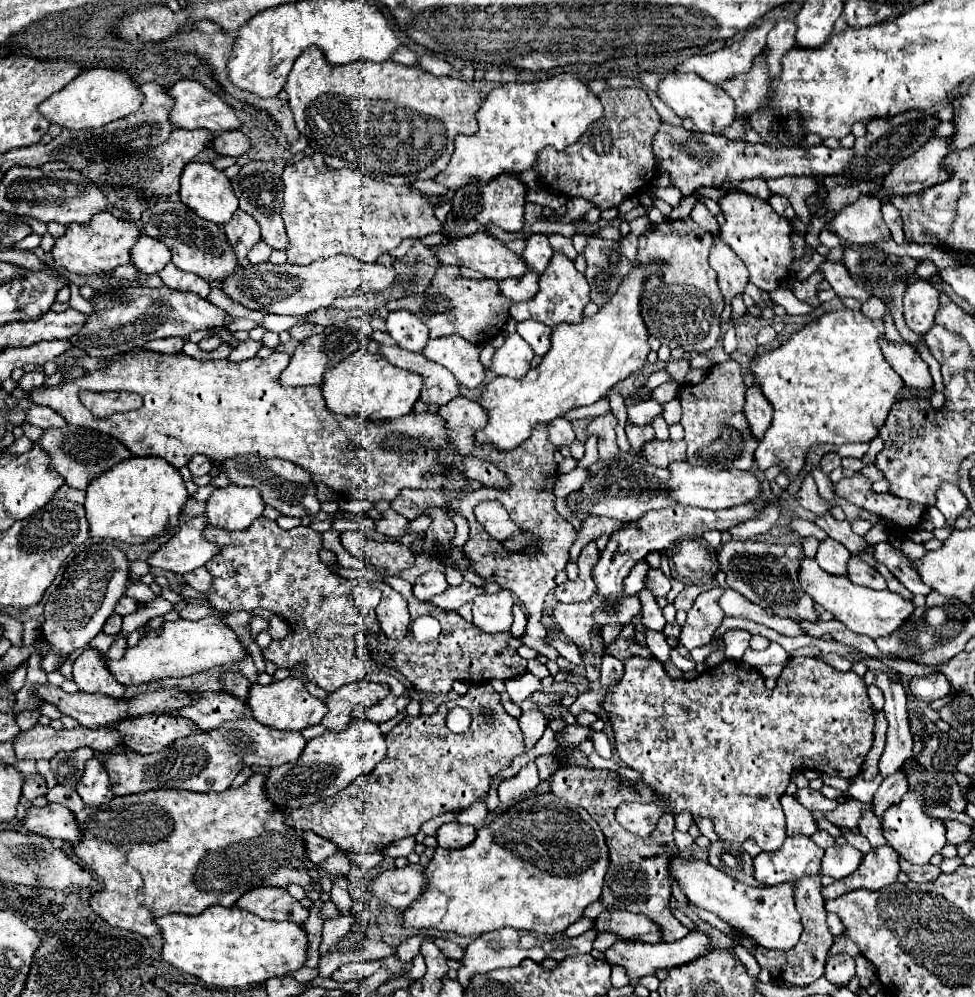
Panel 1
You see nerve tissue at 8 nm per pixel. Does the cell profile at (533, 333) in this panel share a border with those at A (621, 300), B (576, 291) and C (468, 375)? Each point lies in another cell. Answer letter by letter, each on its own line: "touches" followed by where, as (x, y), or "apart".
A: touches (550, 343)
B: touches (537, 321)
C: apart

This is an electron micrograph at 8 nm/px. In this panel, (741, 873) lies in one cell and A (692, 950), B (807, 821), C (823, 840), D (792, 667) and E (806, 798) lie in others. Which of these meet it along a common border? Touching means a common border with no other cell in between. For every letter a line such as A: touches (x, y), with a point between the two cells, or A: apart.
A: apart
B: apart
C: apart
D: touches (731, 840)
E: apart

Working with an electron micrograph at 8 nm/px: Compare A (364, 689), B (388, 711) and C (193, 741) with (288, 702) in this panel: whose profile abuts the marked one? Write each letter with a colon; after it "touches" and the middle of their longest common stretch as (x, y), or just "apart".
A: touches (325, 711)
B: apart
C: touches (272, 726)

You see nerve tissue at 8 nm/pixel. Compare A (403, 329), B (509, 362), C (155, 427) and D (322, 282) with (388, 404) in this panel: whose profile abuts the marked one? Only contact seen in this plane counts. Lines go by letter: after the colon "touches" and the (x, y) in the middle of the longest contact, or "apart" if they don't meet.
A: apart
B: apart
C: touches (357, 416)
D: apart

